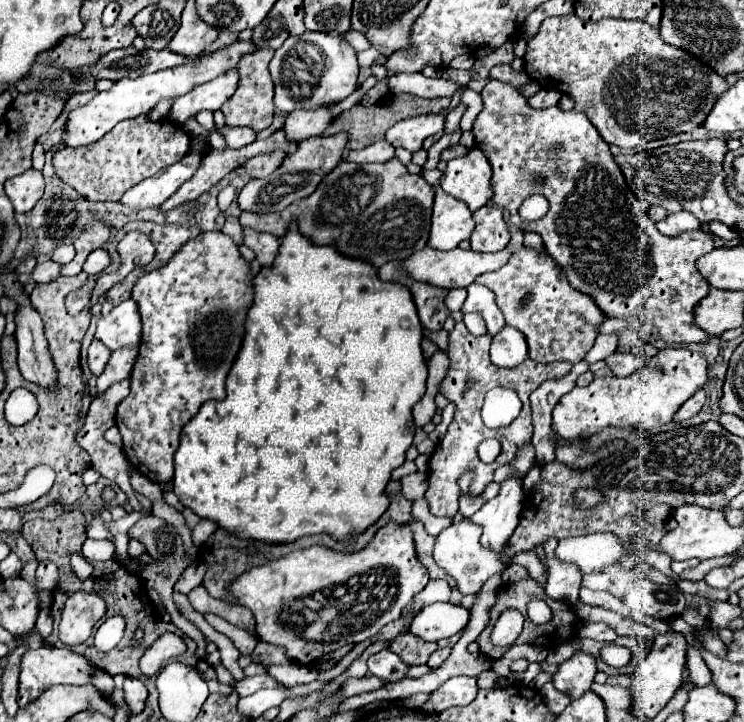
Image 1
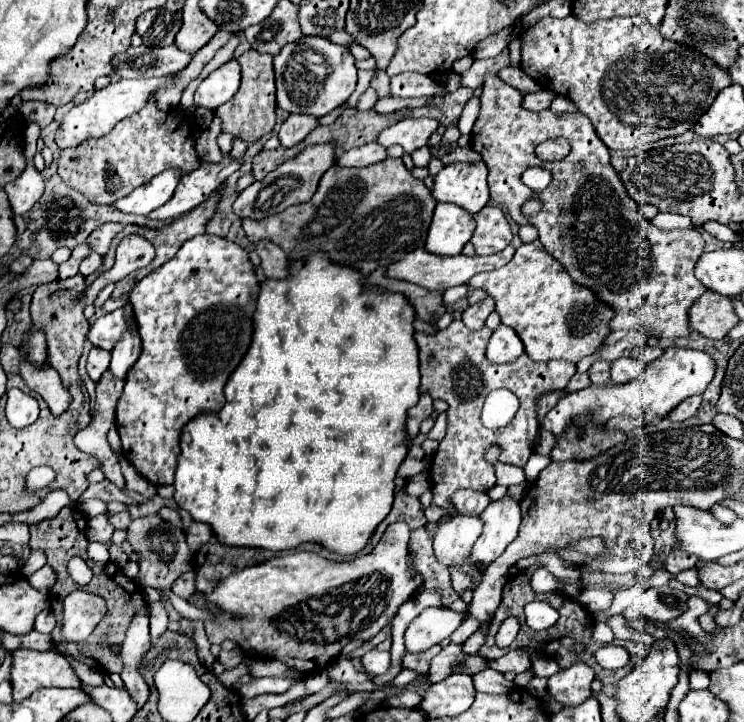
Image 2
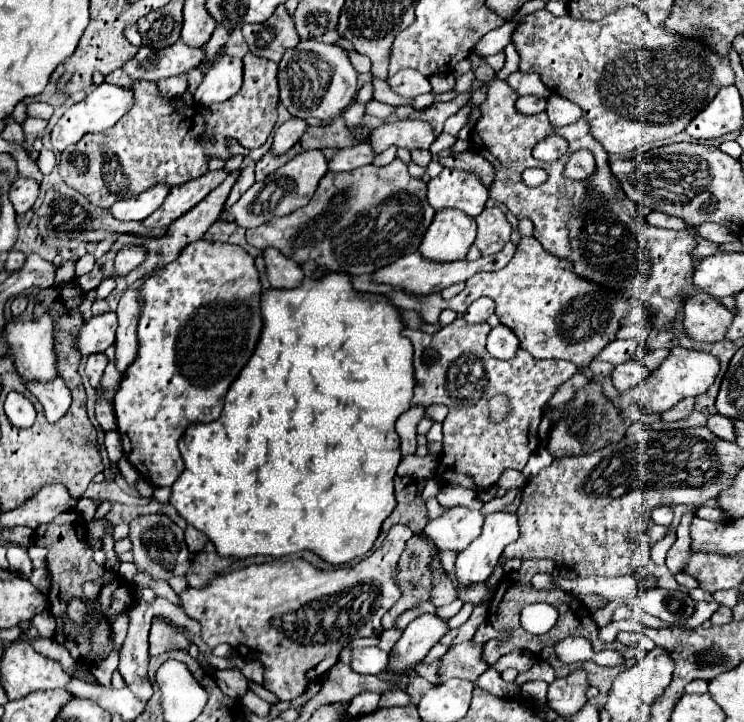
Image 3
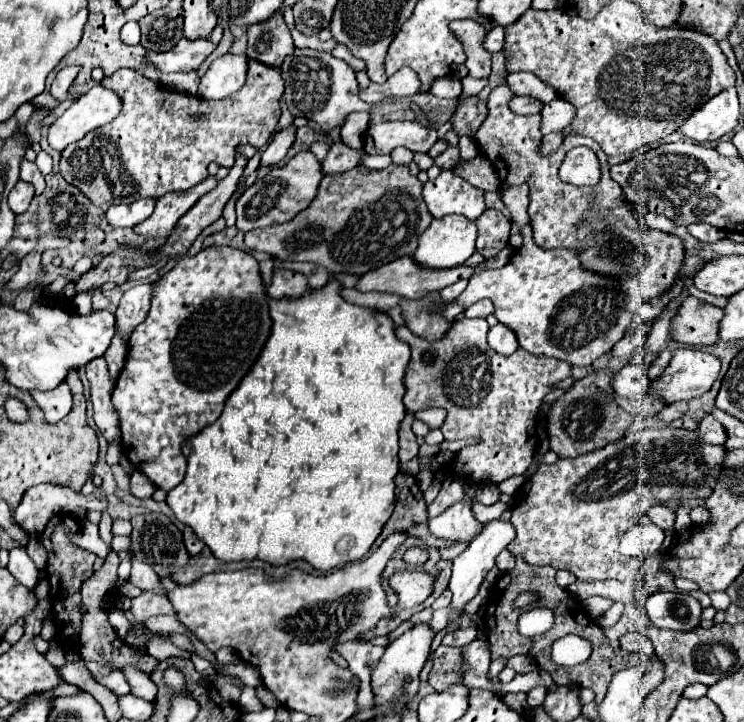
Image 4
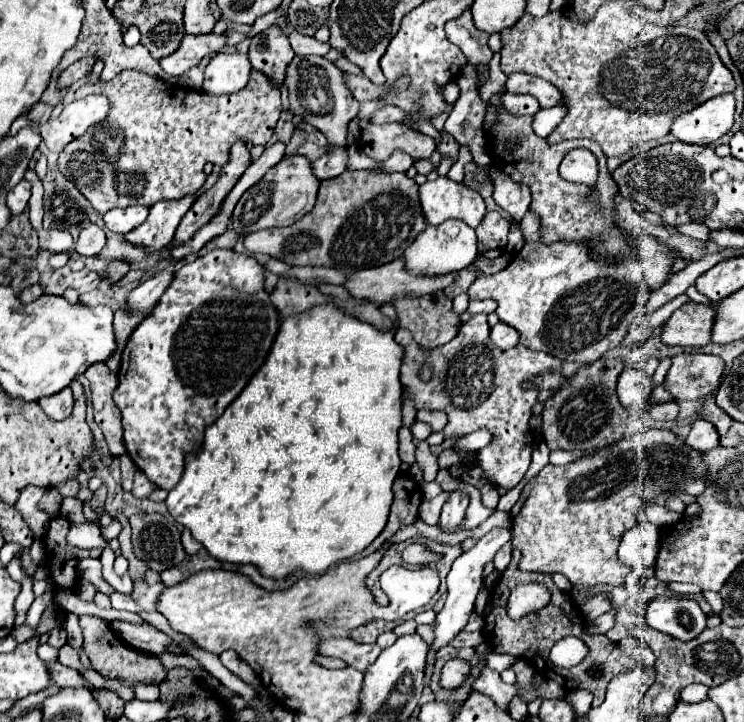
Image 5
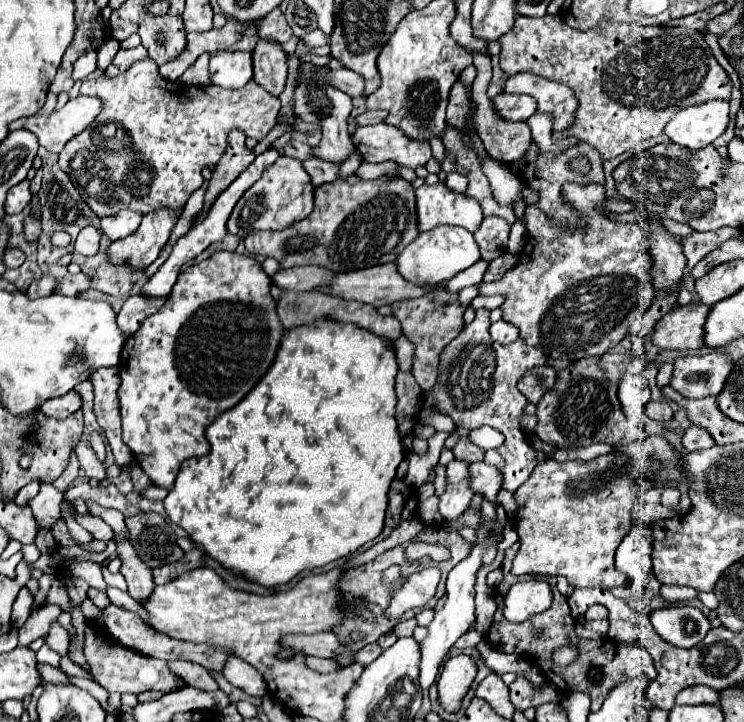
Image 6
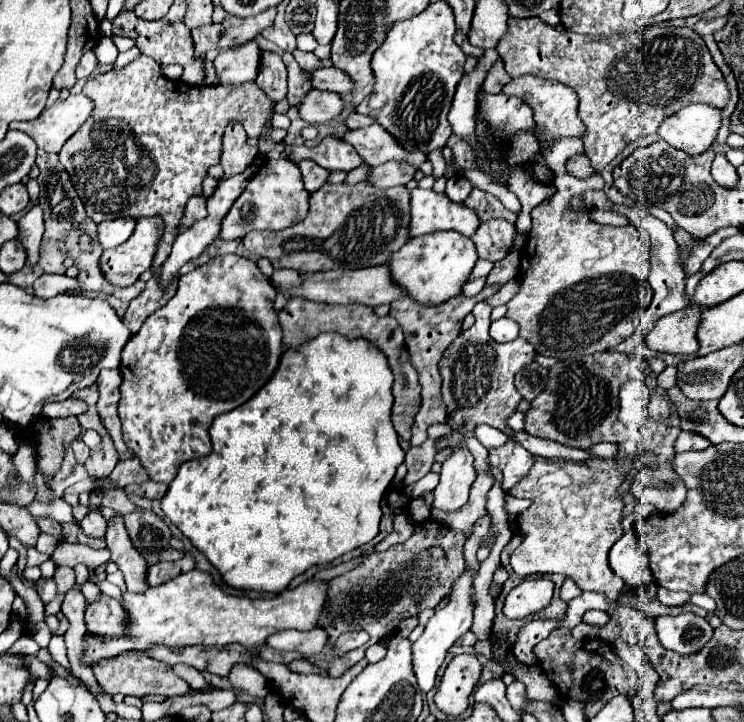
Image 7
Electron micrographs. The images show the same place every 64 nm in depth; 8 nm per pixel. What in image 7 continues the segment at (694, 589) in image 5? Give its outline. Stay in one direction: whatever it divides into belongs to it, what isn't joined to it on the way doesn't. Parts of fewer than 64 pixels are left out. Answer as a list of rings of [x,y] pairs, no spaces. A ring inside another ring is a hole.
[[[658,588],[658,600],[666,606],[682,606],[684,602],[688,602],[690,594],[688,592],[672,592],[666,588]]]

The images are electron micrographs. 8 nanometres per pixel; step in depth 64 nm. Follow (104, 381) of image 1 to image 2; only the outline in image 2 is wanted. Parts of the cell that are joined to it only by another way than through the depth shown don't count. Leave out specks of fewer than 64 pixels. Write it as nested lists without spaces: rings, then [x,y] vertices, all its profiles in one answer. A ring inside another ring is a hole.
[[[124,332],[124,336],[118,340],[118,344],[112,348],[112,362],[110,362],[110,372],[116,378],[124,378],[130,366],[138,360],[140,356],[140,336],[138,332]]]

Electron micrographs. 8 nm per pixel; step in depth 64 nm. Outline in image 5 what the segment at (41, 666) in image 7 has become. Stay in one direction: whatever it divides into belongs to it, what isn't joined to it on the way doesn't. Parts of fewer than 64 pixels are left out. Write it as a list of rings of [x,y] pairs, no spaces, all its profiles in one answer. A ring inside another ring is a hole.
[[[60,662],[48,664],[48,672],[52,674],[52,682],[60,684],[60,686],[82,686],[82,682],[84,682],[84,678],[76,670],[66,668]]]

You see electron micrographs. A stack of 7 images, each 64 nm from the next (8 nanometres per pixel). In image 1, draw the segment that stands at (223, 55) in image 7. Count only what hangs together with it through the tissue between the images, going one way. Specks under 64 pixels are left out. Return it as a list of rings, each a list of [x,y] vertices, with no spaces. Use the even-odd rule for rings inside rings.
[[[232,68],[220,76],[216,76],[210,82],[204,82],[196,86],[192,92],[180,96],[172,110],[170,110],[170,120],[176,124],[184,124],[186,120],[194,118],[200,110],[218,110],[226,100],[232,98],[238,86],[238,70]]]

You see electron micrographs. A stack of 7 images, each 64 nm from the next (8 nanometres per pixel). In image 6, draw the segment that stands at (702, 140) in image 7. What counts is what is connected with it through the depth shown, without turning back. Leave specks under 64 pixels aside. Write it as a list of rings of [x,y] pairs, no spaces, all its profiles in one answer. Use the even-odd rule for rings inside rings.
[[[714,100],[680,110],[666,126],[664,134],[690,150],[712,144],[728,126],[728,102]]]

